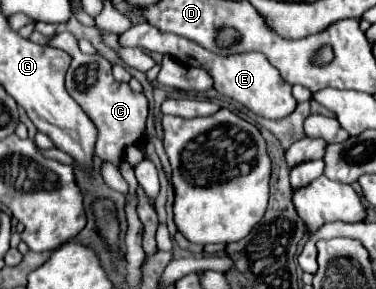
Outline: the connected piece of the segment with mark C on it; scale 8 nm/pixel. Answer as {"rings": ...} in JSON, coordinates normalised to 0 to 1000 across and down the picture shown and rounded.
{"rings":[[[191,170],[191,218],[176,253],[176,315],[186,336],[234,391],[234,405],[261,439],[255,536],[271,557],[293,557],[319,578],[330,522],[346,502],[372,502],[388,474],[388,405],[394,349],[378,322],[351,322],[340,287],[314,287],[298,266],[298,225],[266,190],[223,190],[213,170]]]}

